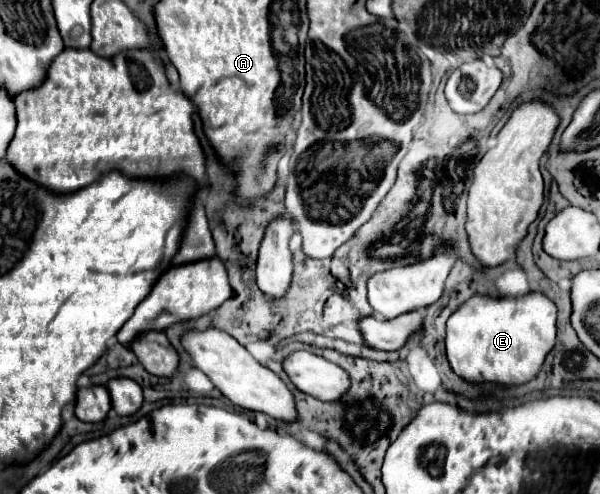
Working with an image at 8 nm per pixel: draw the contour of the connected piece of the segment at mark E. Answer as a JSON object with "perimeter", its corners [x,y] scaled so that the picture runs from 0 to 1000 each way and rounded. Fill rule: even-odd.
{"perimeter":[[[878,593],[862,605],[785,601],[745,650],[745,727],[752,747],[782,775],[825,775],[838,783],[872,779],[895,763],[912,715],[925,698],[928,621],[905,593]]]}

